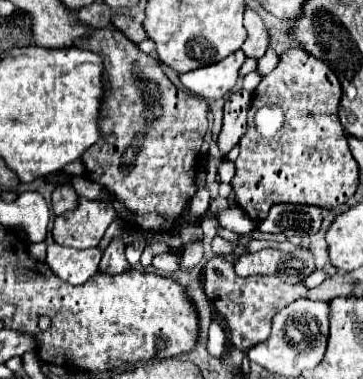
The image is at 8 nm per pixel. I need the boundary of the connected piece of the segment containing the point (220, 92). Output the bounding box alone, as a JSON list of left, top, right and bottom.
[180,50,244,100]

